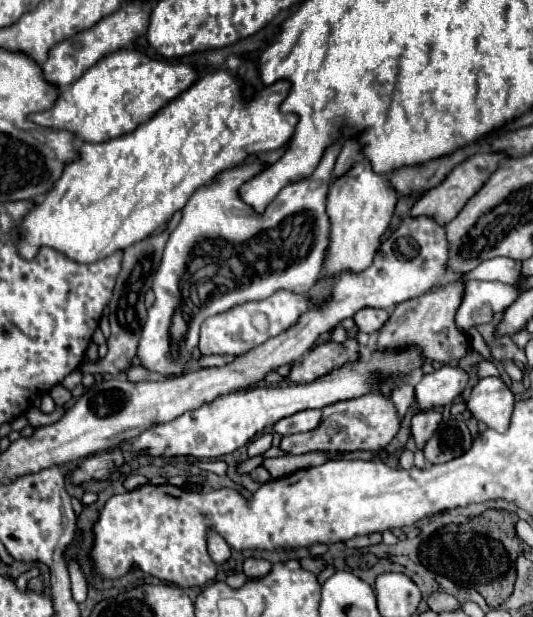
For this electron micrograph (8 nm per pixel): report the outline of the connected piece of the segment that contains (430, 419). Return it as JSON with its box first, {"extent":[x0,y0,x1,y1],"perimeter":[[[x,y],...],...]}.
{"extent":[413,412,441,448],"perimeter":[[[417,412],[413,416],[413,438],[417,442],[417,448],[423,448],[425,442],[431,438],[431,432],[435,432],[435,428],[441,424],[441,414],[439,412]]]}

